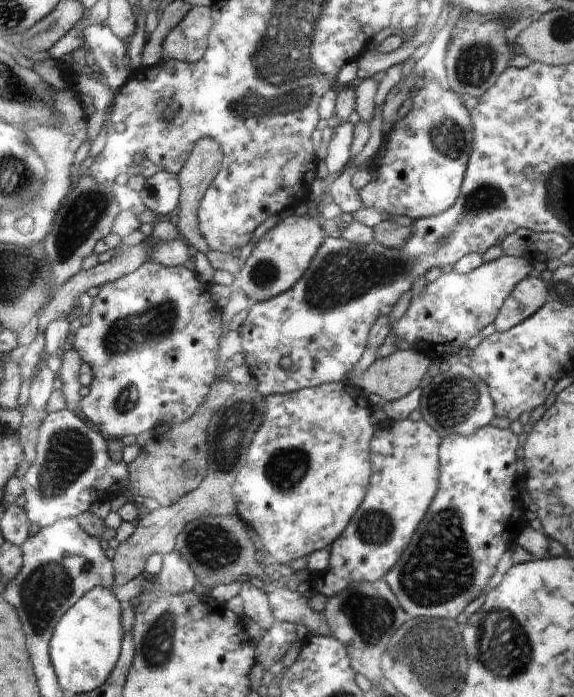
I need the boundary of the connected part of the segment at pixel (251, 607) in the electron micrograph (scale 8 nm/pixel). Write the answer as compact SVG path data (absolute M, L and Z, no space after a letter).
M246 581L243 584L240 594L243 600L244 614L248 618L257 622L260 627L270 629L276 620L273 617L267 595Z

